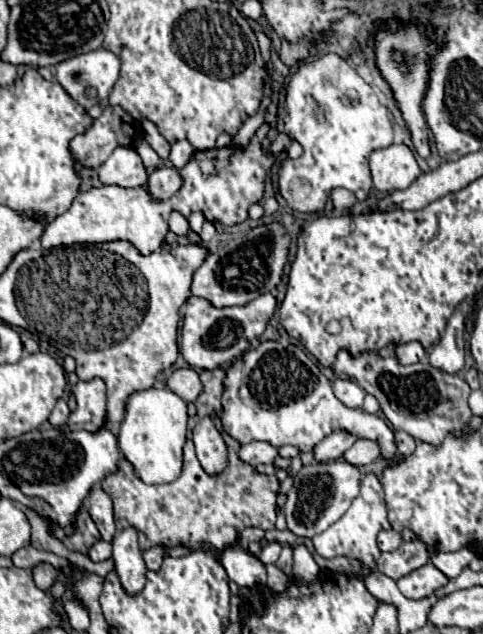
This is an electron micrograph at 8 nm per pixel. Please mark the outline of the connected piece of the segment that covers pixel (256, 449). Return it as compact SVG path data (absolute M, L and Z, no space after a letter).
M249 442L239 448L239 458L245 464L271 464L277 458L277 448L269 446L267 442Z

